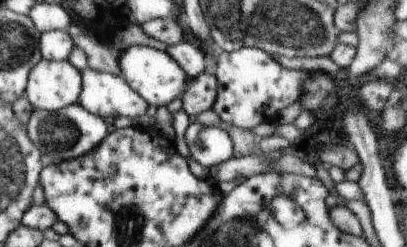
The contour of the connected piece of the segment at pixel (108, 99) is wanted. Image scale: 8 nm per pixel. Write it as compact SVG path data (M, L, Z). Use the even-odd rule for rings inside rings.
M84 68L80 103L101 118L143 116L149 102L137 94L124 77Z

